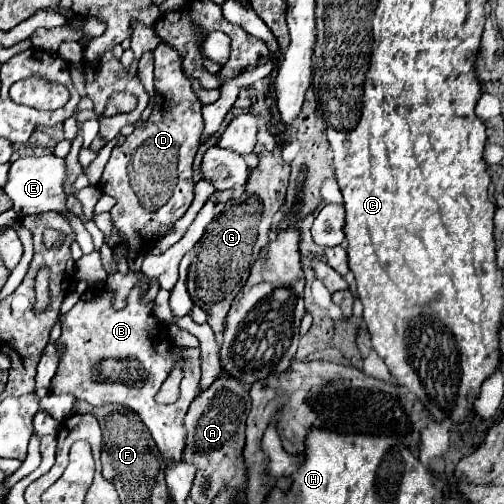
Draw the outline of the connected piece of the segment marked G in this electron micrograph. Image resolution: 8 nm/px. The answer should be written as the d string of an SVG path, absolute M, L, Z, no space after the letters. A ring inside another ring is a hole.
M277 133L275 137L275 149L263 149L259 153L259 165L249 173L249 181L245 185L249 189L245 191L245 199L233 197L229 205L213 217L203 237L195 245L195 259L189 267L191 295L209 313L209 325L215 337L221 336L225 329L225 315L229 313L231 299L241 291L253 263L261 257L261 251L267 247L273 215L281 209L285 199L285 189L289 181L289 163L285 163L281 157L285 137L283 133Z

